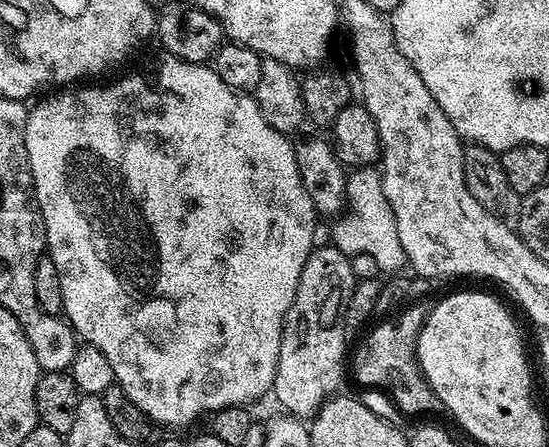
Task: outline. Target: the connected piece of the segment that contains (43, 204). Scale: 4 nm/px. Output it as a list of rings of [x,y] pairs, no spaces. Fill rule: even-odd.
[[[164,54],[160,63],[152,65],[148,71],[140,75],[127,75],[116,83],[107,83],[104,87],[87,87],[91,85],[75,85],[70,89],[59,89],[48,99],[43,99],[27,113],[27,124],[25,125],[25,149],[27,150],[27,163],[31,167],[31,185],[35,193],[35,202],[39,204],[39,212],[43,215],[43,224],[47,234],[46,254],[57,265],[57,277],[61,277],[61,297],[63,298],[63,315],[71,328],[75,330],[76,336],[84,344],[101,349],[113,365],[115,382],[119,388],[157,425],[167,427],[187,427],[194,419],[206,416],[217,409],[226,407],[241,407],[251,405],[254,399],[259,399],[263,394],[270,392],[275,385],[275,374],[277,373],[277,361],[281,353],[281,337],[283,326],[287,320],[289,309],[293,305],[293,297],[297,297],[297,285],[301,281],[301,269],[305,269],[305,261],[311,256],[312,245],[317,238],[315,231],[315,219],[317,212],[313,201],[309,201],[309,193],[305,193],[305,185],[301,185],[301,173],[297,173],[297,157],[292,140],[282,135],[265,117],[261,117],[261,109],[257,109],[254,98],[250,94],[240,93],[229,89],[221,77],[217,77],[214,66],[201,63],[190,63],[181,61],[176,55]]]

